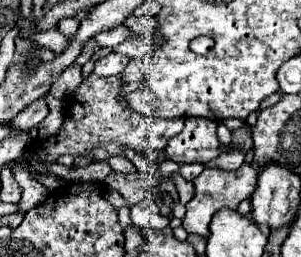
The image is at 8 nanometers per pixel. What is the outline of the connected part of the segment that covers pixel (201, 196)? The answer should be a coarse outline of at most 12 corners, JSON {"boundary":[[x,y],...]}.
{"boundary":[[204,169],[182,227],[208,237],[210,219],[256,189],[258,171]]}

